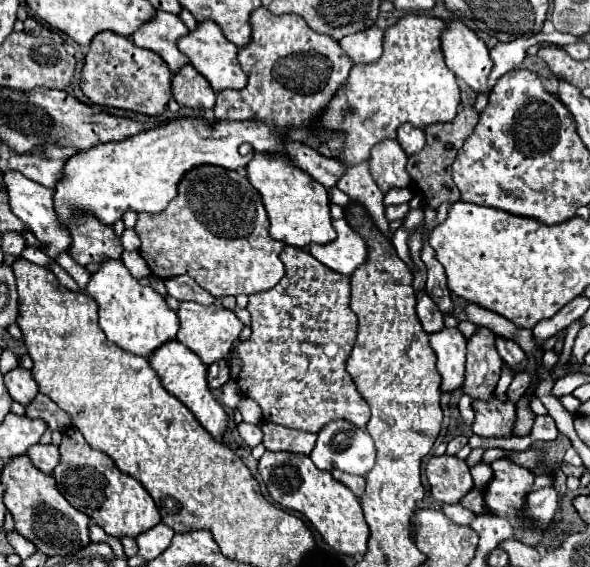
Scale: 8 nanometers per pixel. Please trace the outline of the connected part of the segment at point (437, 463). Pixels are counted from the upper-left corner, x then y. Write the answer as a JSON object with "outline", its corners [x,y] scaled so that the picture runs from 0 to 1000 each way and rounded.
{"outline":[[[732,802],[722,820],[729,869],[746,887],[780,887],[780,880],[803,859],[790,813],[773,802]]]}

